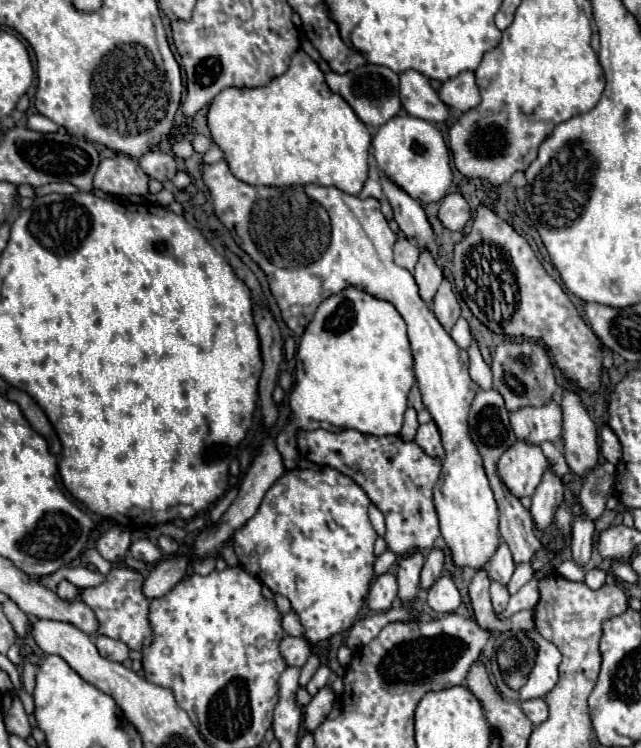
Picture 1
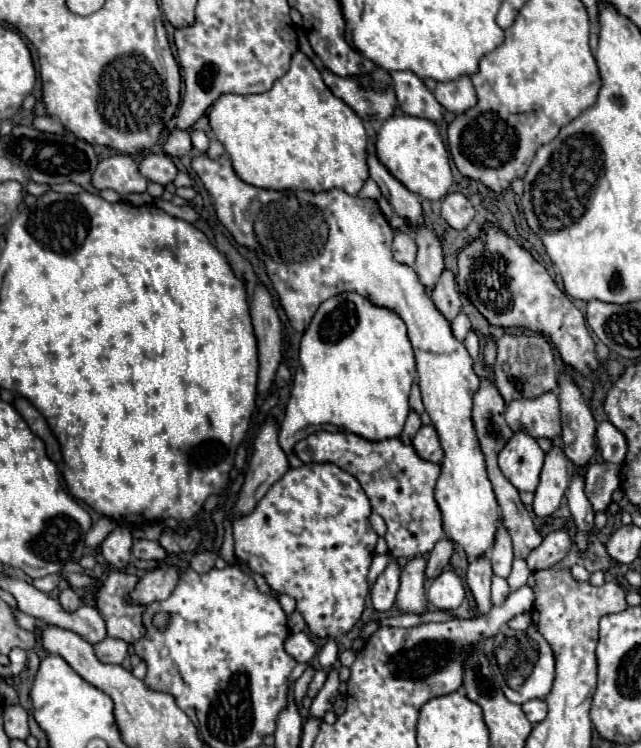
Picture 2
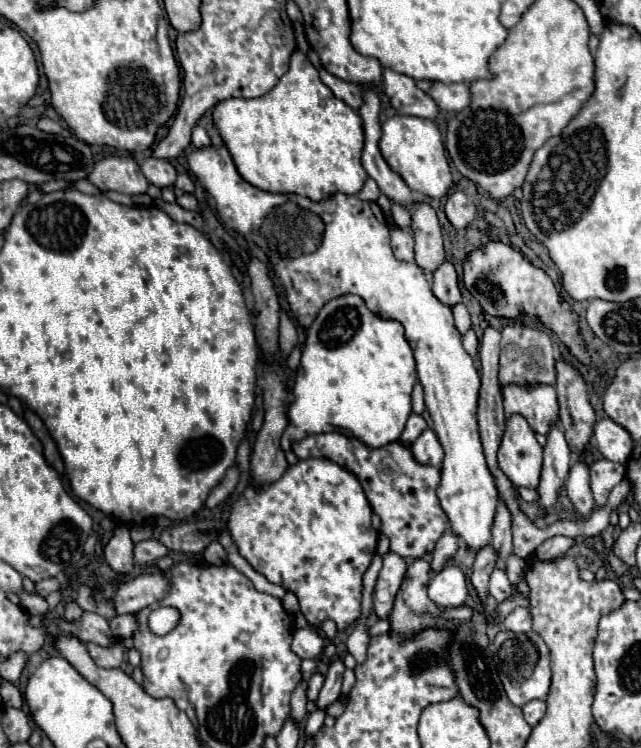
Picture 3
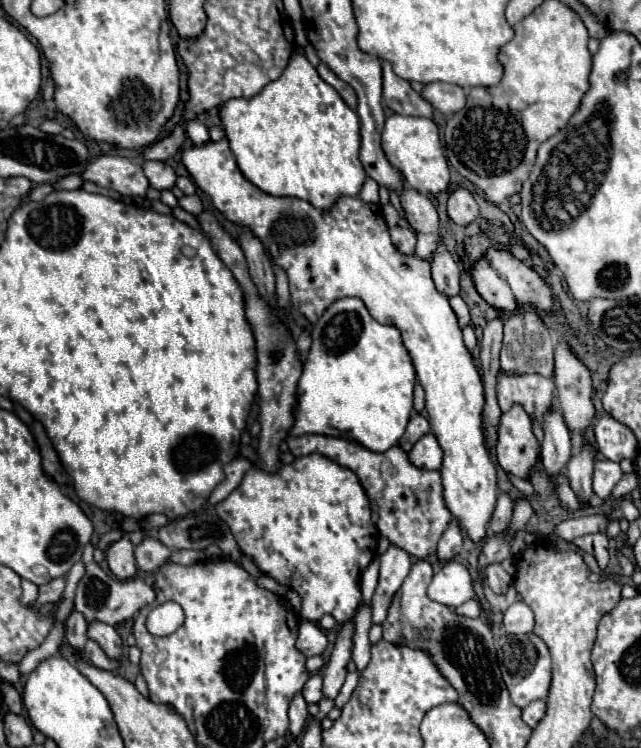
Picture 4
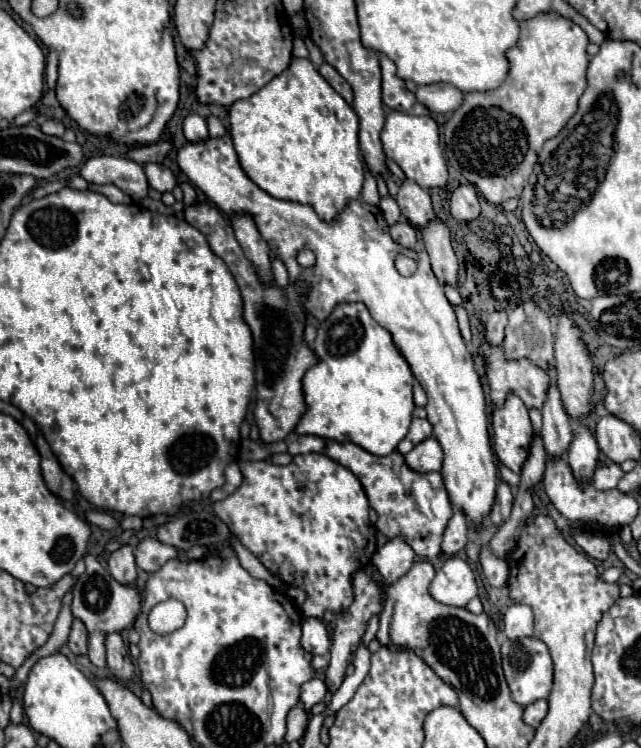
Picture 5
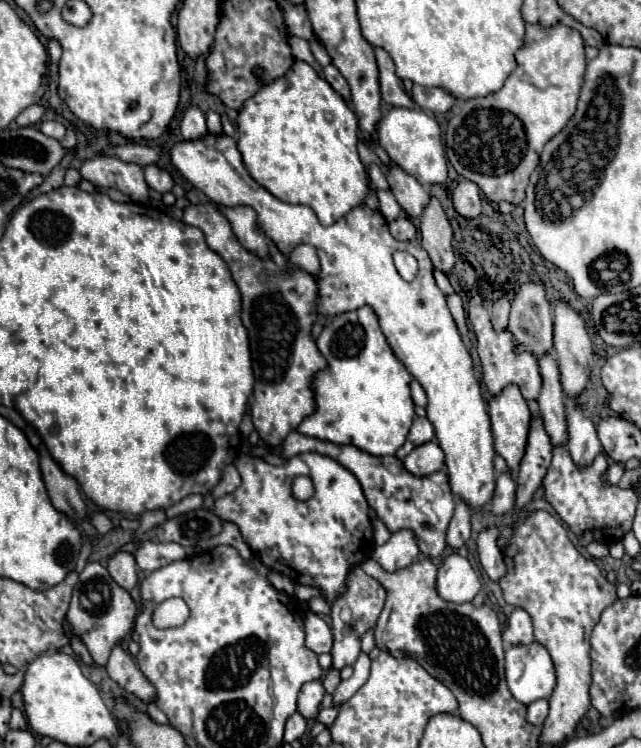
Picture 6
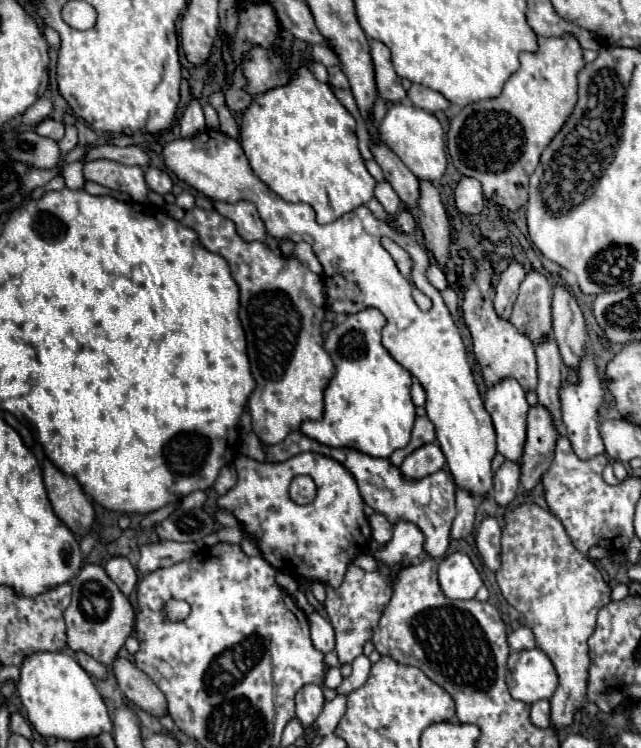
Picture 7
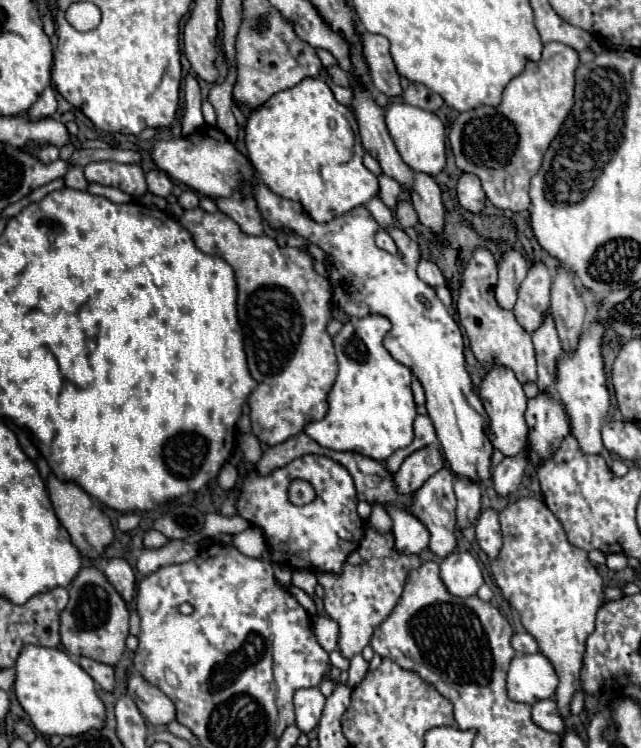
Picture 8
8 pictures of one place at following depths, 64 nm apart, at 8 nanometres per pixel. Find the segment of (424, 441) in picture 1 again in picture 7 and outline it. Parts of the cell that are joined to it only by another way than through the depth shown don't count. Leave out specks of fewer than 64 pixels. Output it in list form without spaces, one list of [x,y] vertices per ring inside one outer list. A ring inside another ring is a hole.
[[[432,442],[432,444],[424,444],[422,448],[412,452],[410,456],[406,456],[400,470],[406,478],[418,480],[418,478],[424,478],[428,474],[442,470],[444,464],[446,464],[446,460],[444,460],[442,450]]]

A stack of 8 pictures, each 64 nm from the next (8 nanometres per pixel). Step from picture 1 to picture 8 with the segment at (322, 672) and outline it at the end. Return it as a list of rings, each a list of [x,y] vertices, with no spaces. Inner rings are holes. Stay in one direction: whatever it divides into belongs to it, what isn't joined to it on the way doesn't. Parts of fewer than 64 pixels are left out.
[[[302,688],[294,696],[294,708],[296,708],[296,726],[302,732],[310,732],[316,728],[320,714],[324,710],[324,694],[318,688]]]

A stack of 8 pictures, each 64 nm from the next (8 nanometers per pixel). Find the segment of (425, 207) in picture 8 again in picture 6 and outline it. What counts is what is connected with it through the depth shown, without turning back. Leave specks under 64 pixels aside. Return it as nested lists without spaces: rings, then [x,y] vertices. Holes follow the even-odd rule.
[[[430,198],[422,220],[420,220],[420,246],[428,252],[436,270],[450,274],[456,264],[456,256],[452,252],[452,228],[448,218],[436,198]]]

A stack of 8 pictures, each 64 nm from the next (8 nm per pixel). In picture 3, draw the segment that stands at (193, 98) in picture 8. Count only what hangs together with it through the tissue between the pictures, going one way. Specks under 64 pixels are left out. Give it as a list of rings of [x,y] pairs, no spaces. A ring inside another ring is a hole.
[[[194,126],[194,130],[192,130],[192,144],[196,148],[208,148],[210,146],[210,138],[208,138],[208,134],[206,134],[204,128]]]

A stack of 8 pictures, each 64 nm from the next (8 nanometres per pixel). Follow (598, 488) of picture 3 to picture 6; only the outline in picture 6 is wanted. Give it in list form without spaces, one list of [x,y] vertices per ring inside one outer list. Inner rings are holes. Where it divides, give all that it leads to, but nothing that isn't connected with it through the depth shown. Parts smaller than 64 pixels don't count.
[[[616,462],[610,464],[608,470],[606,470],[606,482],[604,484],[608,484],[608,486],[618,484],[618,480],[622,478],[622,474],[624,474],[624,468],[620,464],[616,464]]]

